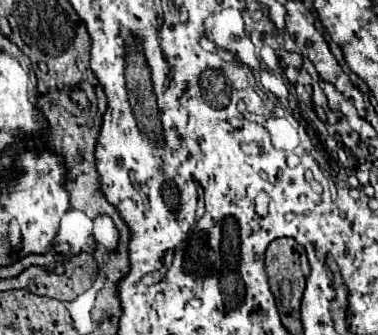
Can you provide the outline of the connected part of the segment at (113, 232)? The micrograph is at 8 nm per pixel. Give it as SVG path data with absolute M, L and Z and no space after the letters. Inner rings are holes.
M99 215L93 221L93 239L99 247L103 247L109 253L117 251L119 245L119 231L109 215Z

